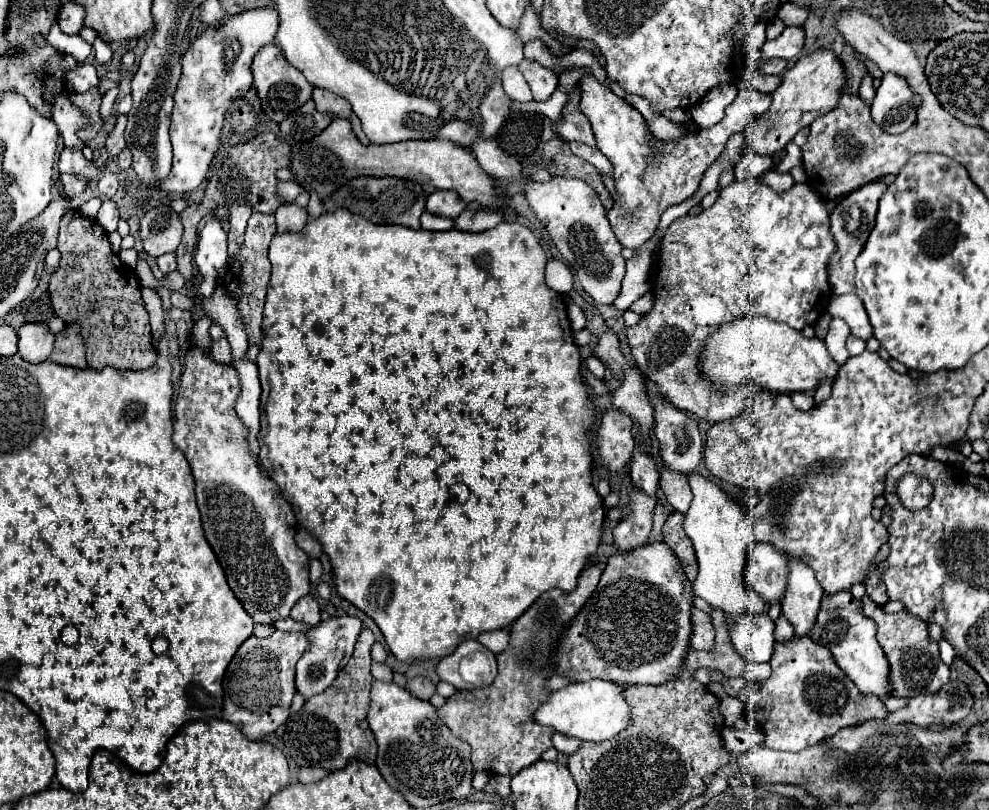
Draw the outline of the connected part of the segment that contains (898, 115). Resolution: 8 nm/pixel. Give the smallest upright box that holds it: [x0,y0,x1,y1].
[871,72,921,134]

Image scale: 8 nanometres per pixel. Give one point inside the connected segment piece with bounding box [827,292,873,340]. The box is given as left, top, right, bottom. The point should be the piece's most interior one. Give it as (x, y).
(849, 308)

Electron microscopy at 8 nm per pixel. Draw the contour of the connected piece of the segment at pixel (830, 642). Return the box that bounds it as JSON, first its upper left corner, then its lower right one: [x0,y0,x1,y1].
[809,590,889,700]

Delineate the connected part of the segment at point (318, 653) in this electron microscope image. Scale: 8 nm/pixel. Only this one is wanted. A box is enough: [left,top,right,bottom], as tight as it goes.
[297,616,365,698]

